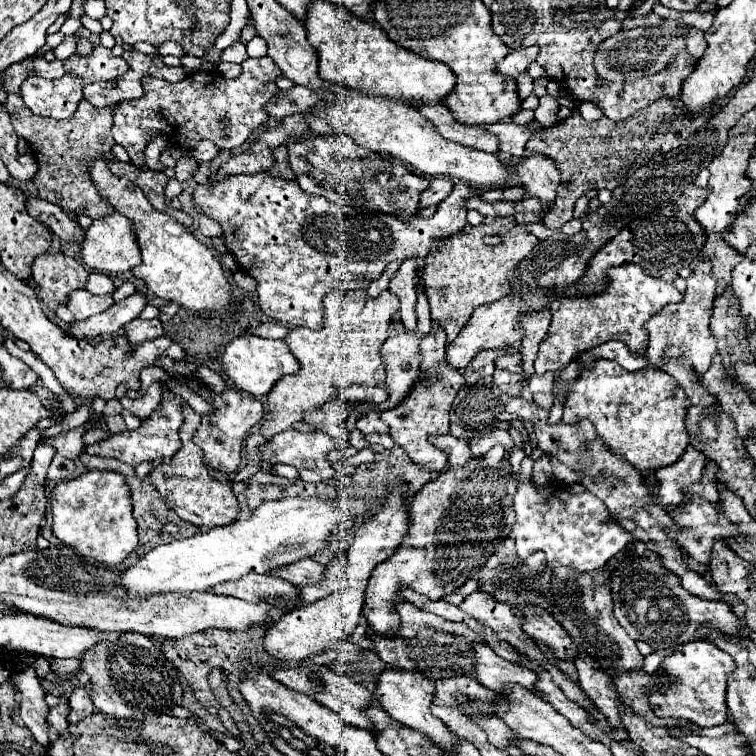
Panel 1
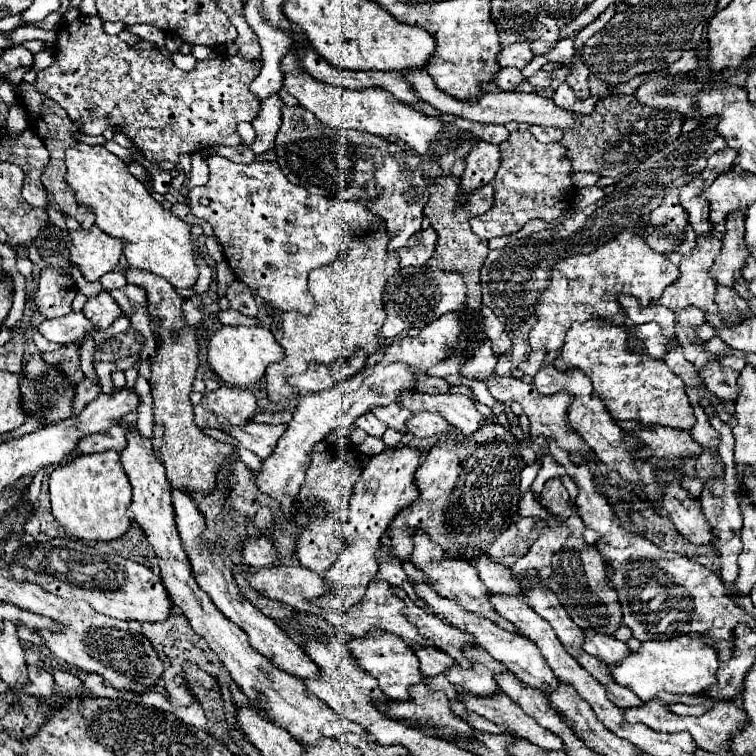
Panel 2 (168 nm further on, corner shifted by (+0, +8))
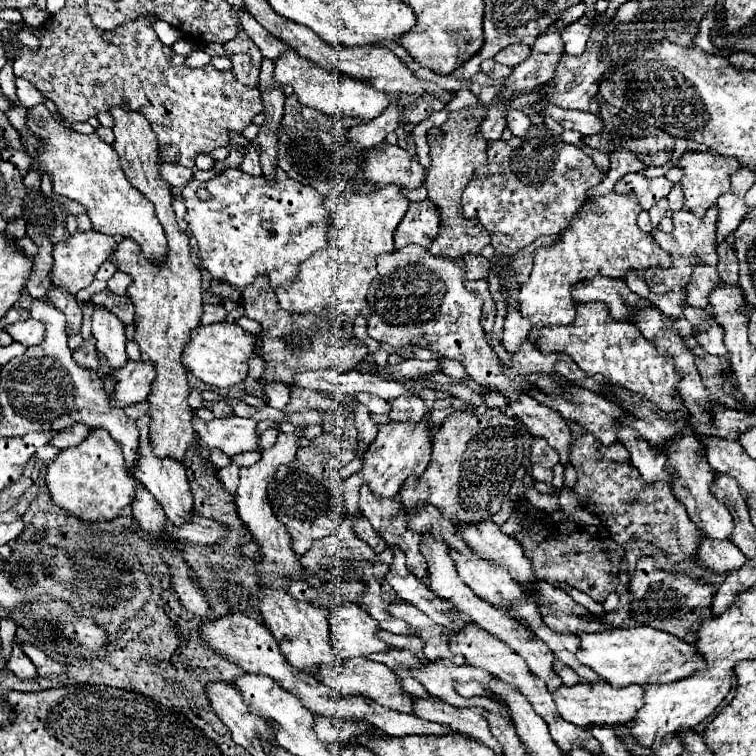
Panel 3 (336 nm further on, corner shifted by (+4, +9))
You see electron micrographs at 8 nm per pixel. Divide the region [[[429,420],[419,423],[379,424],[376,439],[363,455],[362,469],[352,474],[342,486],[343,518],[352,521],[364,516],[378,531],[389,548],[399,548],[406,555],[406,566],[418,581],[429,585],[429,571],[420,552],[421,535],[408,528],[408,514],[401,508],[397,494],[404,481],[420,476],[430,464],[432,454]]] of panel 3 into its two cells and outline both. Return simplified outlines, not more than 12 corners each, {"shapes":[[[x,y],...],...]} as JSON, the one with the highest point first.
{"shapes":[[[429,420],[379,424],[362,469],[342,486],[343,518],[359,491],[396,499],[432,454]],[[359,491],[358,508],[389,548],[406,555],[406,566],[429,585],[419,548],[399,500]]]}

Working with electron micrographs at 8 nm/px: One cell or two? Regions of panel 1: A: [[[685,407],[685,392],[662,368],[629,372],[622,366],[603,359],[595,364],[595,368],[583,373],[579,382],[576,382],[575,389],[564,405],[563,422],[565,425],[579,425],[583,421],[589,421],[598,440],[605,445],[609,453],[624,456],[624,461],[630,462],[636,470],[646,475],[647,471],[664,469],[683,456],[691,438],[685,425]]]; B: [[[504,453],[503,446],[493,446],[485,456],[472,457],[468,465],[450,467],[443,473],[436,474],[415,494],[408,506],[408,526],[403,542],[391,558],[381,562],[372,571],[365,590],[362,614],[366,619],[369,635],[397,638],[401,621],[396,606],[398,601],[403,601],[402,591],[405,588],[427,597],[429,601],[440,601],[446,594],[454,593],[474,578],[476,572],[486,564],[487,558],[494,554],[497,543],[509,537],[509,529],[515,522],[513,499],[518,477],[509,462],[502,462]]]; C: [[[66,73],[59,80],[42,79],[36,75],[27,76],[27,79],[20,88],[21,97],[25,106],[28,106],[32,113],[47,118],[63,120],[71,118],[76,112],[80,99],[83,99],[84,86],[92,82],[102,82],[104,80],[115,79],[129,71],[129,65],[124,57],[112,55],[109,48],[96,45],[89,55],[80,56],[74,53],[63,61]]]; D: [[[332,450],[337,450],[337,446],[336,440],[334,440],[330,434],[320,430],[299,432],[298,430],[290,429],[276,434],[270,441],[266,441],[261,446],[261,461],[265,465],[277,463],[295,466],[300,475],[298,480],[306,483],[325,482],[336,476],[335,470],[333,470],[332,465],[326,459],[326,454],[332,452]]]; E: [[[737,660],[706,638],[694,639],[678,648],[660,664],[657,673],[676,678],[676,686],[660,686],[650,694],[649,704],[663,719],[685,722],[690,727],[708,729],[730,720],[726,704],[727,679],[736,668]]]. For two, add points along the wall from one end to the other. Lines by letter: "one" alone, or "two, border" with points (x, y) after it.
A: one
B: one
C: one
D: one
E: one

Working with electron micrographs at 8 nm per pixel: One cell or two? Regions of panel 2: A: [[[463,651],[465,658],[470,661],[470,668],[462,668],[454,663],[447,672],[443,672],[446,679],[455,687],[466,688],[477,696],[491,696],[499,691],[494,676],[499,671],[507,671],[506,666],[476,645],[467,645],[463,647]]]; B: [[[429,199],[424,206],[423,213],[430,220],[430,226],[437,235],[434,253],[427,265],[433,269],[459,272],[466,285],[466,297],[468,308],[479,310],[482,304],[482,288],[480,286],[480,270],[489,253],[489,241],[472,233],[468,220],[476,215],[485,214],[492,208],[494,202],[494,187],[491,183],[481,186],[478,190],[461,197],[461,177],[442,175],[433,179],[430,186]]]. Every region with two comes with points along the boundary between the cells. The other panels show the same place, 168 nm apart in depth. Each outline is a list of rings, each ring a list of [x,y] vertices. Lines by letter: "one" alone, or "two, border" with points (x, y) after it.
A: one
B: one

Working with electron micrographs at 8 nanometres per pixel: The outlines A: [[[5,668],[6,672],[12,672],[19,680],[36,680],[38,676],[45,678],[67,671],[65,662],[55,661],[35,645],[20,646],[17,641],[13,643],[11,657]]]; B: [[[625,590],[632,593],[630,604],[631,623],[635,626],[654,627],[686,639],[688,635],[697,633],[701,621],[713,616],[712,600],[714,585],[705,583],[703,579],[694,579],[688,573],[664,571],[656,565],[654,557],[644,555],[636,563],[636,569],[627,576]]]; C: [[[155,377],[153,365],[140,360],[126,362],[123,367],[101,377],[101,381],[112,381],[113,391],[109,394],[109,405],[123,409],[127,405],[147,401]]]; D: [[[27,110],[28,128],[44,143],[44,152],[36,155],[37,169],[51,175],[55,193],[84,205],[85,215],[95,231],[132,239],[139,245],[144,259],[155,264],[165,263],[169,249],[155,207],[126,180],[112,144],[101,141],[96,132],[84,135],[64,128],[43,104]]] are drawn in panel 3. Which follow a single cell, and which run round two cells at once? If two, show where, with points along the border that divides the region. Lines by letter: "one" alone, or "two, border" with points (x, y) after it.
A: two, border (21, 646), (21, 649), (39, 675)
B: one
C: one
D: one

